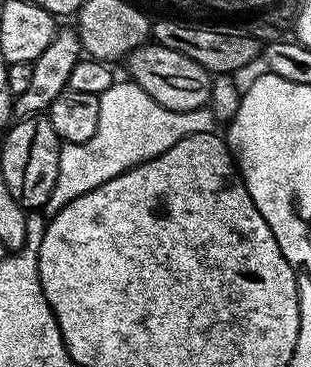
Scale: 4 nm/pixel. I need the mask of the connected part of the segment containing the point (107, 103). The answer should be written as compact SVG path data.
M117 80L106 92L100 95L98 108L98 129L94 136L82 144L65 142L58 156L58 180L50 200L42 208L45 215L51 216L70 204L78 196L106 184L114 176L134 168L140 162L150 160L166 148L178 144L186 133L186 115L177 110L162 108L158 100L146 96L142 88L131 80Z

